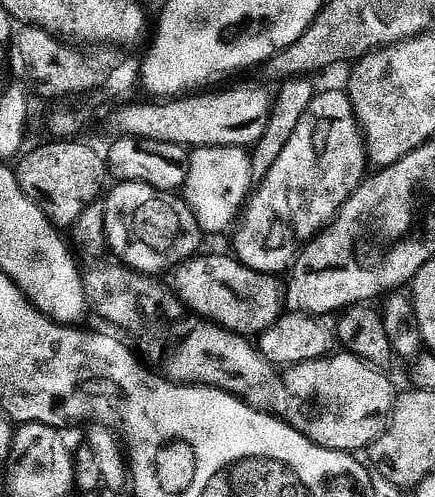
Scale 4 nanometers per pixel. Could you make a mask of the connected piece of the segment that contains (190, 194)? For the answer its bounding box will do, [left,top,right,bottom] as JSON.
[182,146,254,235]

